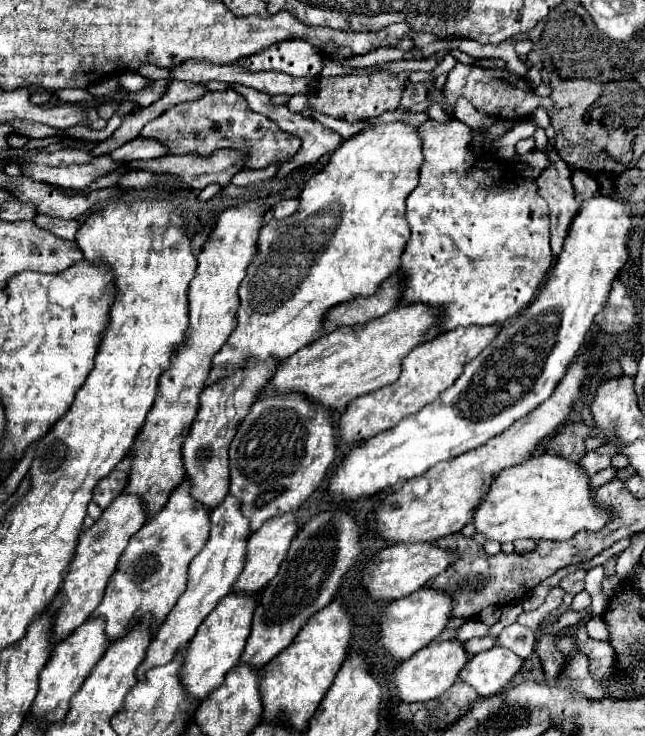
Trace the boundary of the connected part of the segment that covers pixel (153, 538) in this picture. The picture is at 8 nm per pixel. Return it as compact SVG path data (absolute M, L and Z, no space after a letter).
M184 481L168 499L166 507L154 515L144 527L132 535L124 555L120 557L118 569L108 581L106 593L98 609L90 615L104 617L104 633L110 643L122 639L144 615L150 615L150 627L158 629L166 621L166 613L172 611L174 603L186 591L186 577L190 561L200 553L208 539L210 515L188 491L188 481Z

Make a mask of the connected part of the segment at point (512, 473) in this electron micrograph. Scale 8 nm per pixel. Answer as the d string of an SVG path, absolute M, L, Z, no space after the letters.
M538 455L528 459L526 463L506 467L498 473L498 477L492 479L492 485L486 493L486 499L478 505L478 511L474 513L474 527L478 533L482 533L486 539L498 541L498 543L512 543L516 539L550 539L550 541L566 541L574 537L578 531L598 531L608 521L610 515L606 511L600 511L594 507L592 495L594 489L588 485L588 477L580 469L578 463L570 463L558 455Z

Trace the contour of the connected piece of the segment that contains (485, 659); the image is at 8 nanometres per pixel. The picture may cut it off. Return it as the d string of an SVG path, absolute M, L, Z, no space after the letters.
M492 647L482 651L462 667L462 675L458 675L464 683L470 683L480 697L488 697L498 693L512 677L520 671L522 659L512 655L510 649Z

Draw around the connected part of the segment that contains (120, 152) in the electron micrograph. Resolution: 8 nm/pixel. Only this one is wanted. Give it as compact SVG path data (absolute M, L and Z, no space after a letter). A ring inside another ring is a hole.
M136 137L128 141L126 145L118 147L116 151L110 153L114 161L120 163L130 163L130 161L142 161L142 159L156 159L162 155L168 155L166 143L160 143L156 139L146 139L146 137Z

